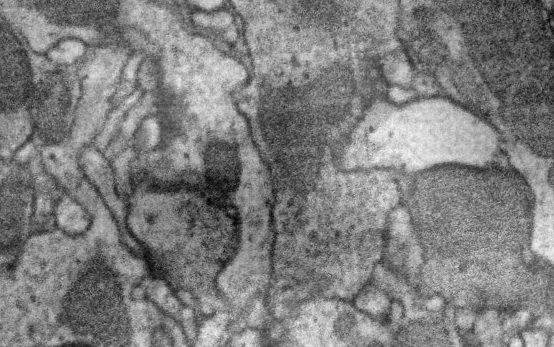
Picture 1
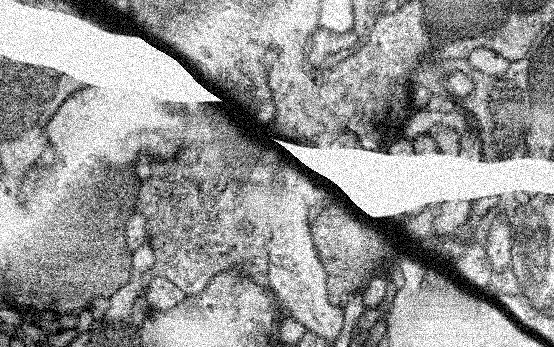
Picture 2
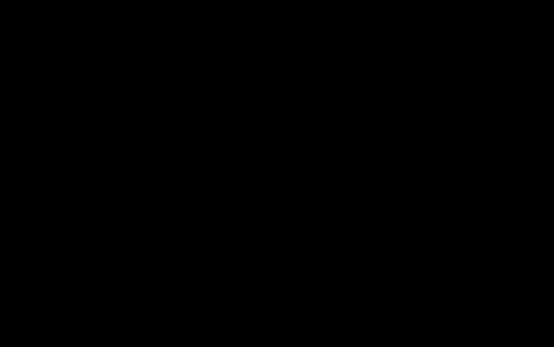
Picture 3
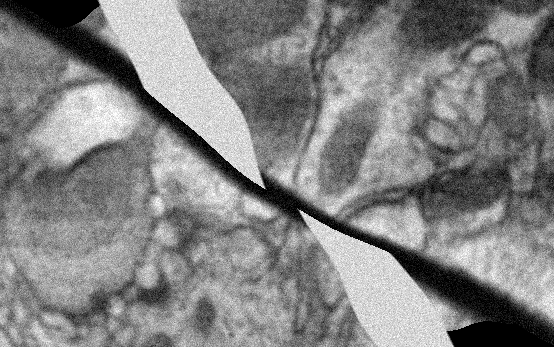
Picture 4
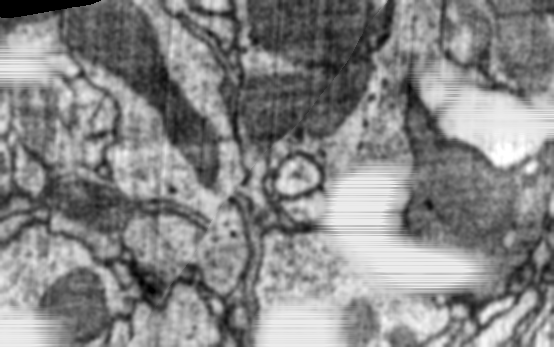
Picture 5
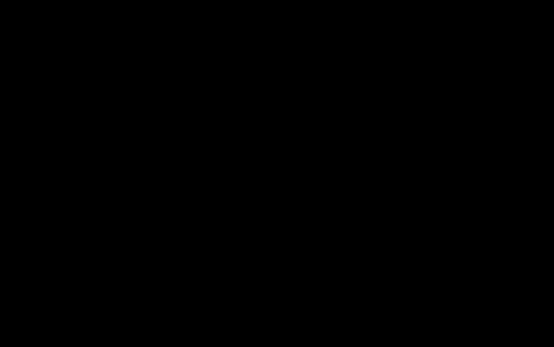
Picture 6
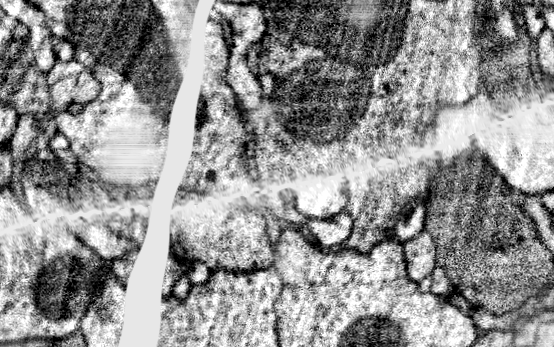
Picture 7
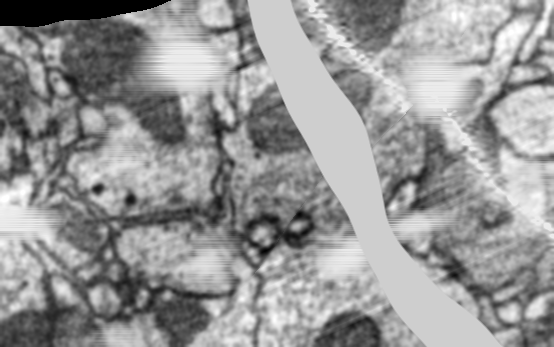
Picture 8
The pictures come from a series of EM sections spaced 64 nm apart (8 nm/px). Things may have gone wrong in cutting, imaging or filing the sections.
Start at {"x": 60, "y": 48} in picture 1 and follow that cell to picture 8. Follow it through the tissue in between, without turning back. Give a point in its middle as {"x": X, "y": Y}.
{"x": 64, "y": 88}

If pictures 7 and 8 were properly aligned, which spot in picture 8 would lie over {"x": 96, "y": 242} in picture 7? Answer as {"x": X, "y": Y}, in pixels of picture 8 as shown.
{"x": 75, "y": 290}

